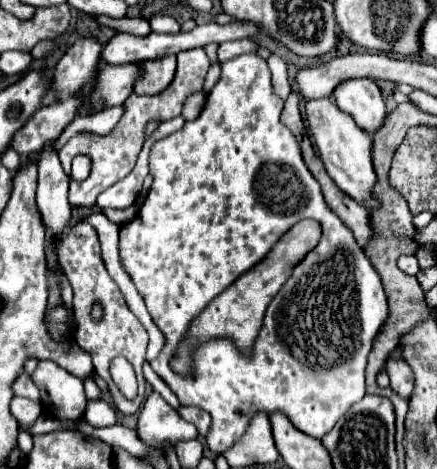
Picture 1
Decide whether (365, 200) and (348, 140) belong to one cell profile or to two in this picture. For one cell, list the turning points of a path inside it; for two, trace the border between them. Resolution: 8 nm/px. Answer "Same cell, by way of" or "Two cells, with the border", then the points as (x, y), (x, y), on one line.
Same cell, by way of (365, 170)

